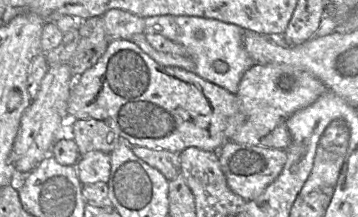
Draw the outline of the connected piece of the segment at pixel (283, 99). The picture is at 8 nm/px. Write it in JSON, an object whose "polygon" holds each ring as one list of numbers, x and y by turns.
{"polygon":[[285,64,254,65,244,73,237,92,245,122,229,140,285,150,291,142,287,128,289,117,327,91,327,86,321,80,303,69]]}

